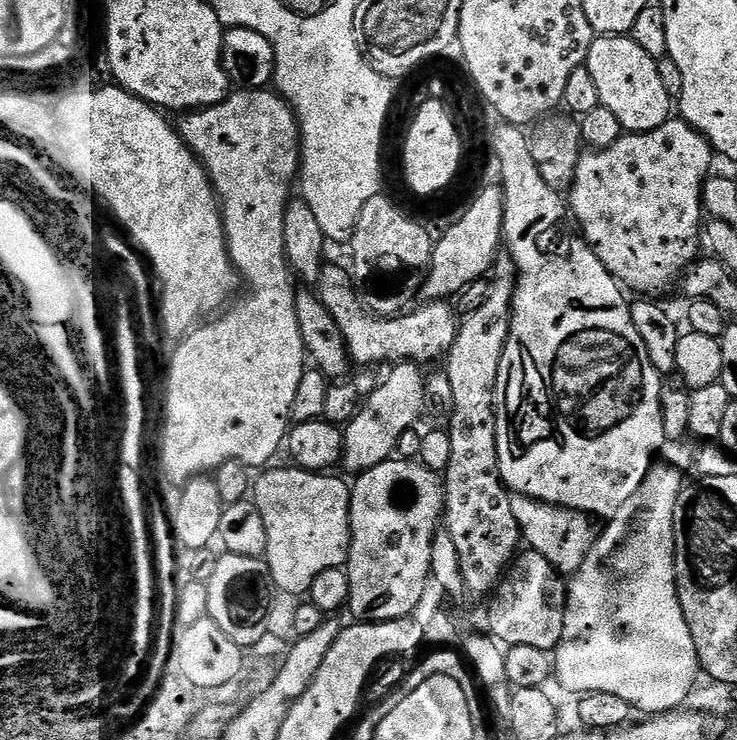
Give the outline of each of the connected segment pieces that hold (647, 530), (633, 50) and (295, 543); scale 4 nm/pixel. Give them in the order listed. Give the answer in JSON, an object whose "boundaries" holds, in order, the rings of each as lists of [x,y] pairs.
{"boundaries":[[[[665,441],[658,453],[660,460],[653,463],[638,490],[604,525],[580,569],[571,573],[566,584],[568,605],[564,629],[560,647],[554,652],[555,675],[560,675],[561,682],[570,691],[575,694],[618,694],[618,698],[623,698],[640,714],[677,711],[683,705],[695,676],[702,671],[676,589],[674,507],[686,484],[678,467],[689,467],[694,458],[693,447],[686,445],[683,441]]],[[[600,34],[597,35],[592,41],[592,45],[590,46],[590,50],[588,51],[586,67],[590,70],[590,78],[594,78],[594,86],[598,86],[598,98],[600,99],[602,107],[604,107],[606,110],[610,110],[610,114],[614,114],[614,118],[618,118],[618,122],[620,123],[621,129],[623,129],[625,133],[649,132],[650,130],[654,130],[658,126],[662,126],[673,115],[674,100],[673,97],[668,95],[666,86],[662,86],[662,78],[658,74],[658,66],[656,65],[656,62],[657,57],[651,56],[650,54],[646,54],[646,50],[642,50],[642,46],[638,46],[638,42],[634,42],[632,40],[631,35],[628,34],[621,34],[618,36],[606,36]]],[[[287,466],[288,468],[272,468],[264,472],[252,484],[250,496],[254,501],[258,514],[262,520],[265,534],[263,563],[266,565],[267,575],[271,583],[276,584],[284,592],[309,591],[311,582],[316,575],[331,568],[340,568],[348,557],[348,497],[349,485],[343,484],[332,474],[306,472],[302,468]]]]}

